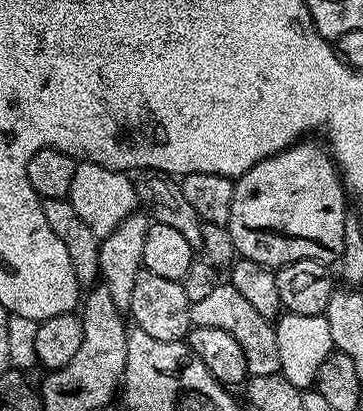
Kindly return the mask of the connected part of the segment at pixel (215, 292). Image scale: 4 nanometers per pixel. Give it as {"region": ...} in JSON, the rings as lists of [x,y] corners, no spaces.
{"region":[[[229,281],[219,282],[218,287],[212,289],[212,293],[207,293],[202,300],[190,305],[190,325],[209,325],[211,329],[224,329],[224,333],[232,333],[232,337],[240,341],[240,349],[244,349],[250,375],[268,377],[279,374],[280,352],[276,350],[274,323],[260,317],[260,313],[256,313],[256,308]]]}

